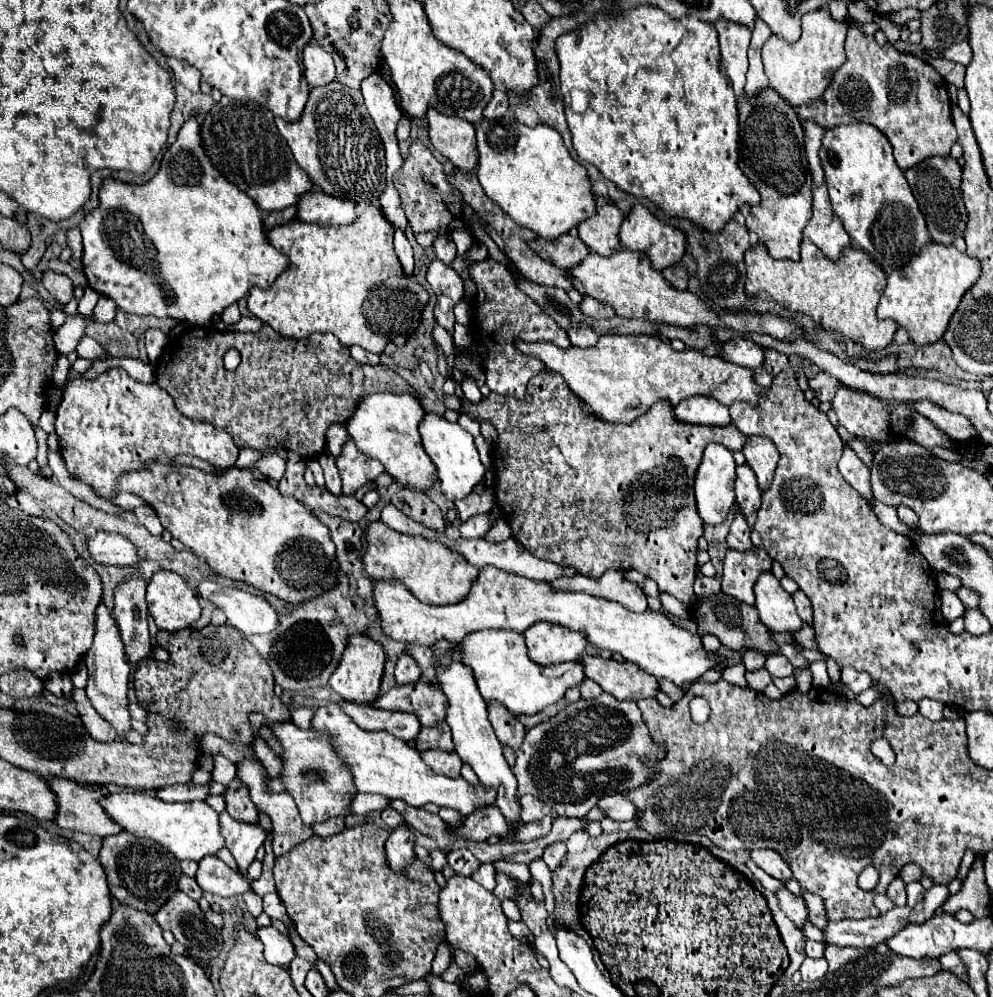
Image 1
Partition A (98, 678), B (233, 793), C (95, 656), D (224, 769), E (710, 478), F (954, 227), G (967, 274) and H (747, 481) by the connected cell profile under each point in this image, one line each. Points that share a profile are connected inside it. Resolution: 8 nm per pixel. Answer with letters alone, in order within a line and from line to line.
A C
B
D
E
F
G
H

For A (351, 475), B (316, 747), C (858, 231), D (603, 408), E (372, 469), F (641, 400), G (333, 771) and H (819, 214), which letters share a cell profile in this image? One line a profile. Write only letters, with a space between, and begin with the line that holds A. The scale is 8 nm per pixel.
A E
B G
C
D F
H

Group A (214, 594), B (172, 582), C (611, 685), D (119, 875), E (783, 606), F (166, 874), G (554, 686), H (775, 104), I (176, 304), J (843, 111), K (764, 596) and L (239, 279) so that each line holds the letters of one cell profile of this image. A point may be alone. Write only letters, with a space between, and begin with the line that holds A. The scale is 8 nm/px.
A
B
C
D F
E K
G
H
I L
J

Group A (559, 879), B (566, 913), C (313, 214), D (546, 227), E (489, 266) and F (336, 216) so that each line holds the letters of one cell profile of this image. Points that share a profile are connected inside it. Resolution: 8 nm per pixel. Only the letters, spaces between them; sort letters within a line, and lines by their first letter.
A B
C F
D
E

